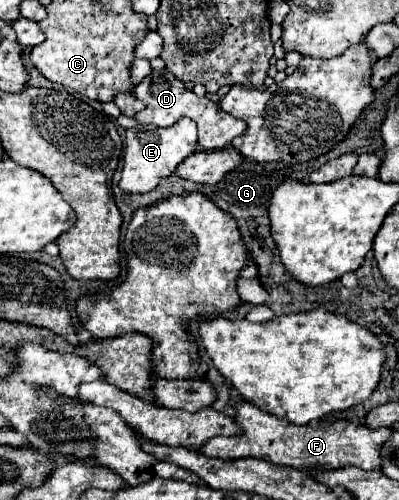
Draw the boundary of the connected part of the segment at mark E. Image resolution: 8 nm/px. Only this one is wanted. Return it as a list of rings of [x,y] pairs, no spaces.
[[[180,118],[168,128],[158,126],[136,126],[128,128],[124,134],[124,168],[120,178],[120,188],[124,192],[144,194],[160,184],[162,178],[170,176],[174,168],[196,150],[196,124],[190,118]]]

